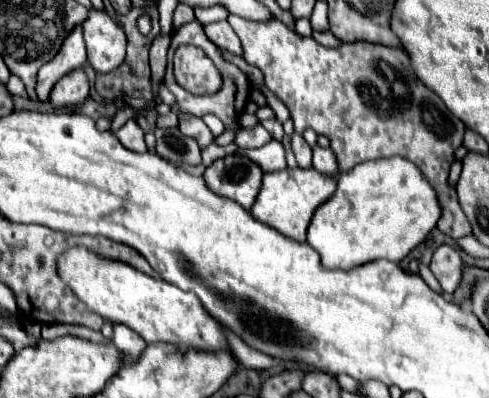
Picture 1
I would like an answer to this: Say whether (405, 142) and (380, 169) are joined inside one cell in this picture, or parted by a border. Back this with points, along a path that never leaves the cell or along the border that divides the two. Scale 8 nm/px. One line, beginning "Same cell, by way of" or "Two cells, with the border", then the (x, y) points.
Two cells, with the border (339, 173), (347, 172), (354, 166), (364, 162), (399, 156), (414, 163), (435, 191)

